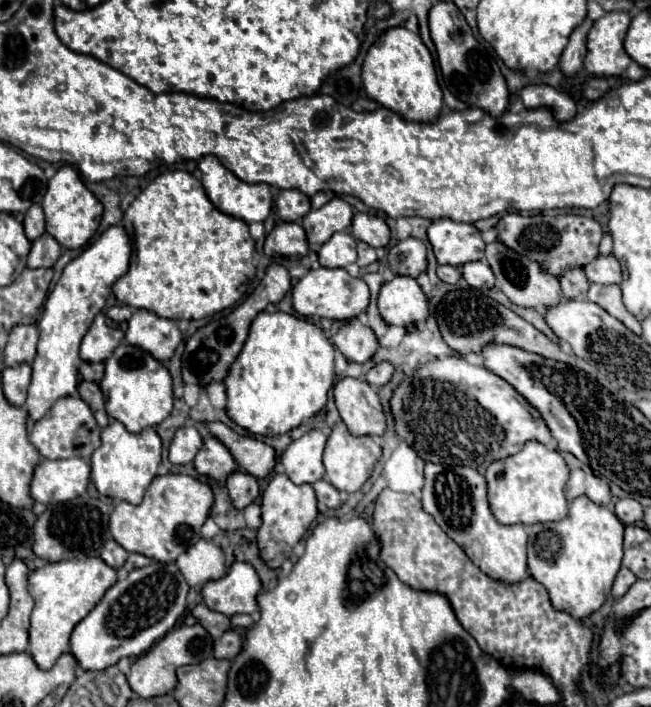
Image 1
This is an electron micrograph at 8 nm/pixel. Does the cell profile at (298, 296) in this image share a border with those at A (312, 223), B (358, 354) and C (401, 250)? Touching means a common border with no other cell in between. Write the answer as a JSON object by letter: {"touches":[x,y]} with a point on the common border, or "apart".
{"A":"apart","B":{"touches":[346,321]},"C":"apart"}

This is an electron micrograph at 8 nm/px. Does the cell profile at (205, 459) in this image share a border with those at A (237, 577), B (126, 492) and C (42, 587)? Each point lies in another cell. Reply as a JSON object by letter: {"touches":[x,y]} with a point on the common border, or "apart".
{"A":"apart","B":"apart","C":"apart"}

